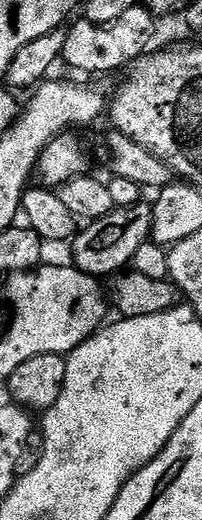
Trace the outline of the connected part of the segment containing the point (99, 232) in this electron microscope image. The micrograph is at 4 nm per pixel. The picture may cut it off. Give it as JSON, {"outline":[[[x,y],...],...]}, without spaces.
{"outline":[[[148,203],[131,205],[125,209],[113,209],[110,215],[106,215],[97,221],[89,221],[77,232],[76,236],[71,238],[72,261],[75,268],[81,269],[86,275],[97,279],[111,278],[121,271],[127,270],[133,264],[135,252],[151,238],[152,235],[152,206]]]}

